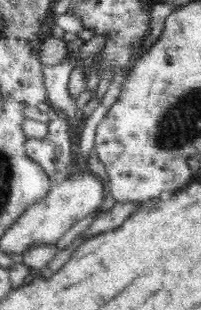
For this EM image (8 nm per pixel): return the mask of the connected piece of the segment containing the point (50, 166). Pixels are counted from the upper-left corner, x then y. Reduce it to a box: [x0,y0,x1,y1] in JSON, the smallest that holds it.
[25,115,79,184]

